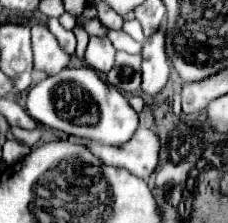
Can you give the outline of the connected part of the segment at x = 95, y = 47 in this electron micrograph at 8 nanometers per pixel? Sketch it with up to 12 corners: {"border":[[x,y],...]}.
{"border":[[90,37],[86,63],[108,75],[116,49],[110,39]]}

